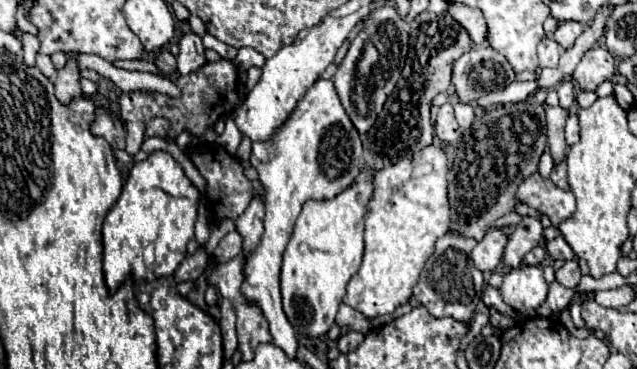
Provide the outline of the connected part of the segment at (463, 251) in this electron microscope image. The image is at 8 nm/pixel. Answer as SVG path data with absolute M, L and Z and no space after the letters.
M448 232L446 236L442 236L436 242L436 248L432 252L432 256L428 258L418 284L414 286L414 296L416 300L428 308L428 312L436 318L442 316L454 316L456 320L470 320L476 304L480 302L480 294L482 294L482 286L484 286L484 278L482 272L478 268L474 268L474 264L468 258L468 252L472 252L474 248L474 240L466 240L462 236L458 236L456 232Z

